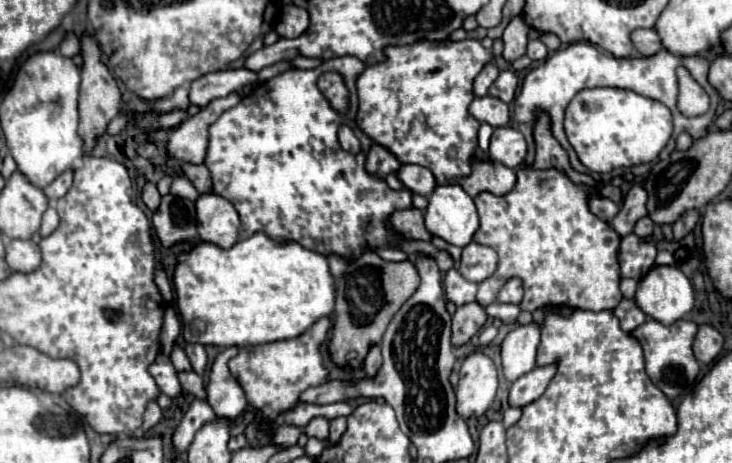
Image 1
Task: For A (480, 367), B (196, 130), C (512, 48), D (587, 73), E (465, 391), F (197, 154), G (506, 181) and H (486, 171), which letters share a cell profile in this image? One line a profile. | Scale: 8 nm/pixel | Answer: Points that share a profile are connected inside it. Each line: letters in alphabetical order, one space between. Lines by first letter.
A E
B F
C
D
G H

